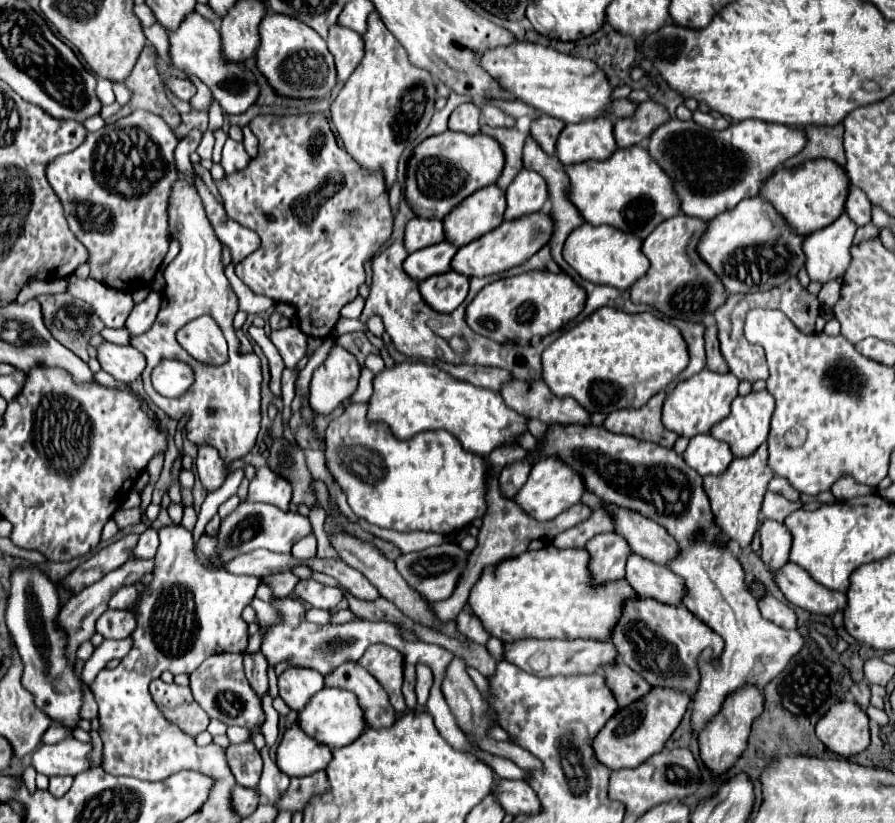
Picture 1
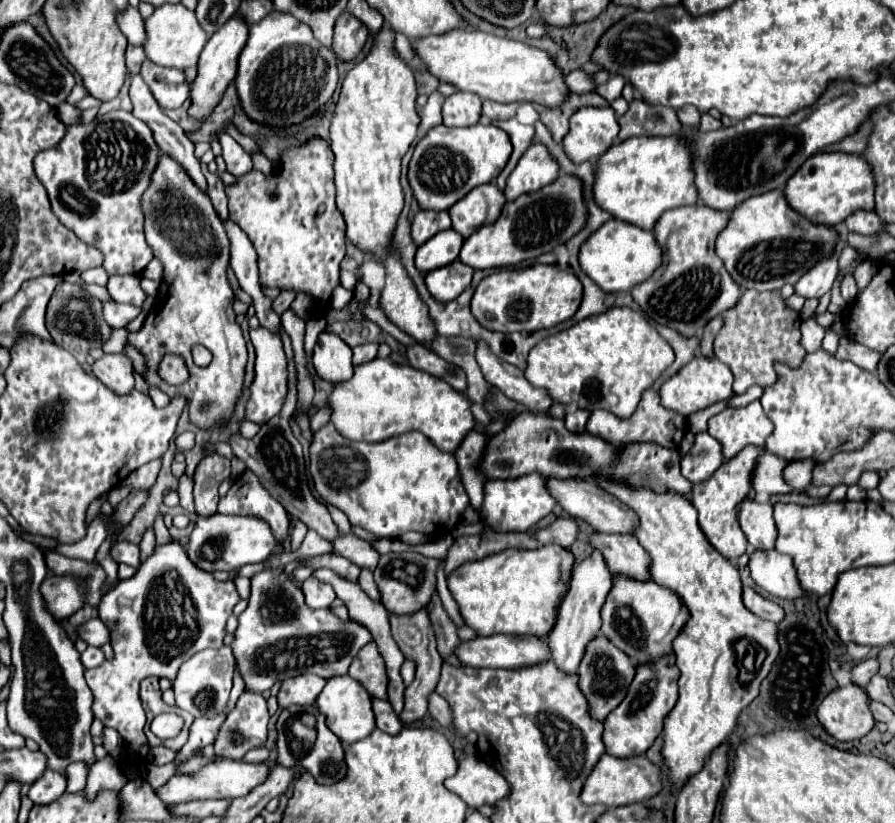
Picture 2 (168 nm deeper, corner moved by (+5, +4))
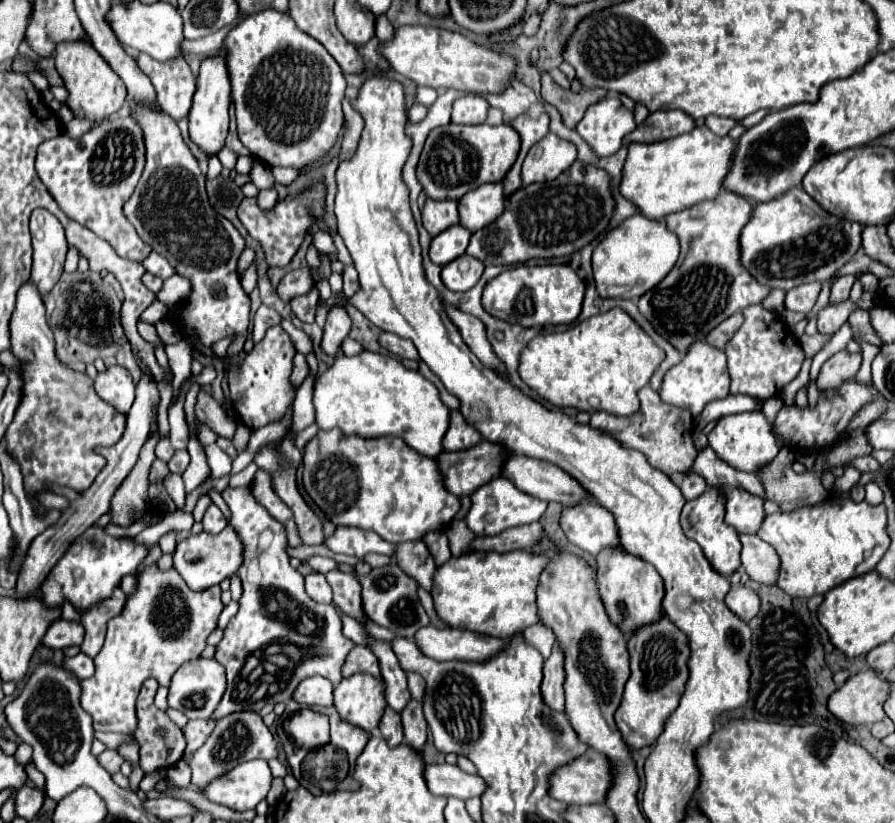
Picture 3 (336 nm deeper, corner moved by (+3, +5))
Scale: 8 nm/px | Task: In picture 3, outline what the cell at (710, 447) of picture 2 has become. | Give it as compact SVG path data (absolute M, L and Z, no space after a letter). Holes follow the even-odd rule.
M695 473L685 475L685 479L683 479L683 483L681 483L681 493L683 493L683 497L685 497L687 501L699 497L705 489L707 489L707 485L705 485L703 477L699 477L699 475L695 475Z

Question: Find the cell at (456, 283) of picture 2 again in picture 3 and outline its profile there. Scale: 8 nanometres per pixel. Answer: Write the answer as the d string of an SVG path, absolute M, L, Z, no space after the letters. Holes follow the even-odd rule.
M463 255L463 257L457 257L455 261L447 263L443 267L441 277L443 277L443 283L451 291L469 291L481 279L483 269L485 269L483 261L479 261L471 255Z

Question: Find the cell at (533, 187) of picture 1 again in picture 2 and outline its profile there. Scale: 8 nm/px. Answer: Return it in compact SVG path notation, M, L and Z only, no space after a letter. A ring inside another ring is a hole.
M535 144L521 156L515 170L509 174L503 194L507 202L513 202L521 194L531 194L553 184L557 180L557 172L559 172L559 166L549 156L547 148L541 144Z

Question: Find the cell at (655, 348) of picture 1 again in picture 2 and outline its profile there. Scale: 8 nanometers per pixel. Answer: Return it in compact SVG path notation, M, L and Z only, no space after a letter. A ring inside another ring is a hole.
M615 306L603 314L589 316L575 326L541 340L527 358L525 378L537 388L545 388L549 396L559 404L577 404L589 412L603 408L621 418L627 418L637 408L643 390L653 386L653 382L673 364L673 358L675 354L669 342L663 342L657 330L639 312Z

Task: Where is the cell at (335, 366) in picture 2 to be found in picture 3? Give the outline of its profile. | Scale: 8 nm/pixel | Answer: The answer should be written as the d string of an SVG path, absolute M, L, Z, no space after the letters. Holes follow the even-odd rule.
M331 307L327 313L325 335L323 335L323 343L321 343L327 355L335 357L339 353L339 345L347 337L349 329L351 329L351 317L347 315L347 309Z

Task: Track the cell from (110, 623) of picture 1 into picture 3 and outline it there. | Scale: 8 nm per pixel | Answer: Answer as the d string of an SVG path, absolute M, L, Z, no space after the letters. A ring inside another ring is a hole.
M59 619L53 625L49 625L45 637L41 639L41 645L49 647L49 649L63 649L69 645L81 645L83 635L85 635L85 629L81 623Z

